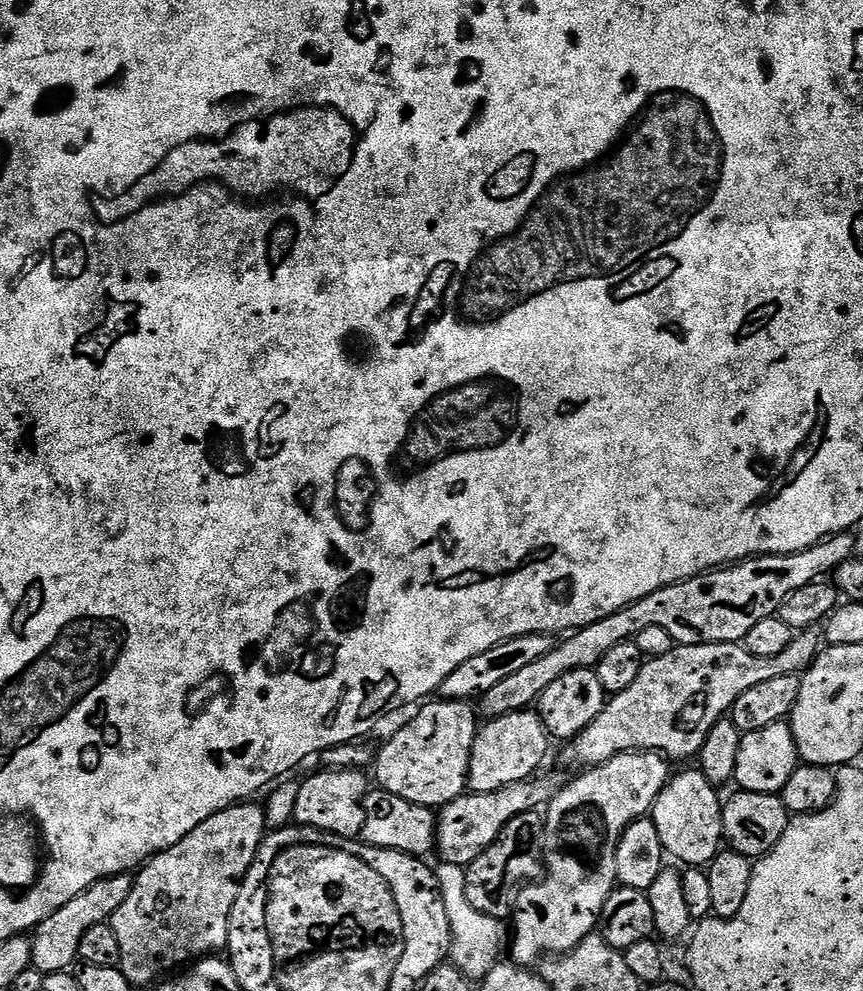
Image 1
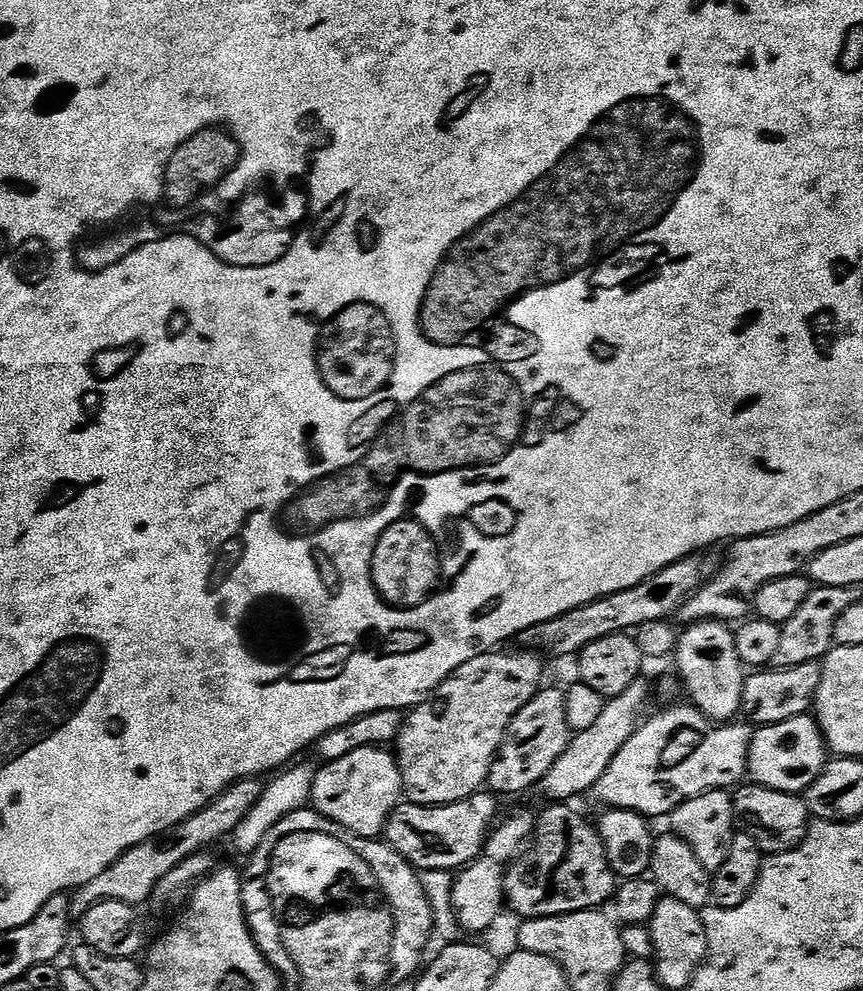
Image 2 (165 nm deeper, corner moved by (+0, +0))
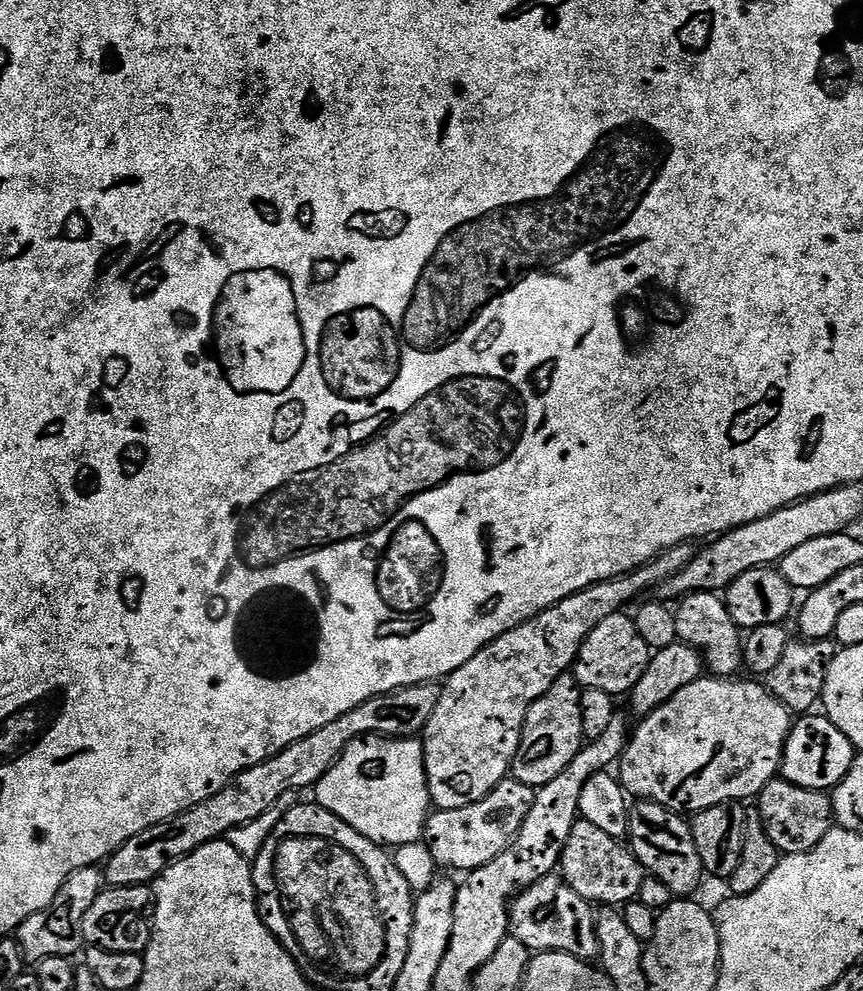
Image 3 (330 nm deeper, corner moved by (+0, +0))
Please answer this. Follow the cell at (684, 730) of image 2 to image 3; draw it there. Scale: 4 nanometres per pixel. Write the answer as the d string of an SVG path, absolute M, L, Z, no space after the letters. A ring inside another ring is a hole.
M701 678L690 682L690 686L678 690L678 694L674 694L674 698L667 700L661 708L654 710L649 716L643 717L643 719L637 723L640 724L637 728L635 725L628 744L625 746L624 752L618 761L618 769L620 768L620 772L618 771L618 779L629 797L635 798L636 800L652 800L655 804L660 804L663 808L668 808L672 812L695 814L706 810L710 806L745 802L744 800L750 799L751 796L752 799L759 797L764 787L772 780L777 779L780 771L780 763L784 757L784 747L786 746L788 731L792 729L794 723L793 713L789 712L786 706L782 706L782 702L778 702L778 698L774 698L774 694L770 694L763 683L757 682L752 678L747 678L748 680L740 679L741 678Z

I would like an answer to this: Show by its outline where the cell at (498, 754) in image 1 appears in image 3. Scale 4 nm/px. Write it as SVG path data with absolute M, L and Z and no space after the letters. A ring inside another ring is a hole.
M565 674L553 682L542 698L529 706L516 757L512 759L511 779L535 790L546 786L546 782L551 782L557 774L566 770L566 766L570 766L574 754L578 754L580 745L586 740L582 730L581 691L575 675Z

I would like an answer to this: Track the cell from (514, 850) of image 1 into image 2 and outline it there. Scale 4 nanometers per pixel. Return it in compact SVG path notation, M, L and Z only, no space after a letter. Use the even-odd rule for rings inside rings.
M552 802L547 806L549 808L544 813L536 816L534 843L509 864L504 879L504 903L507 911L515 913L521 921L603 909L604 903L607 900L609 903L615 897L618 887L618 877L608 865L597 825L593 821L591 824L582 813L575 812L567 803Z

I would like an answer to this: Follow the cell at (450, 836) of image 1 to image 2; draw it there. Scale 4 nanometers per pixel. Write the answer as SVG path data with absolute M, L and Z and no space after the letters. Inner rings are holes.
M641 678L630 682L630 686L626 686L626 690L622 690L622 694L605 699L600 717L585 732L575 733L568 741L562 758L558 758L558 762L554 762L550 774L546 774L546 778L540 780L538 792L549 796L547 799L552 802L572 802L575 796L580 796L583 792L584 795L591 793L598 778L602 778L602 774L606 774L606 766L610 766L610 762L614 762L618 750L622 750L622 746L626 746L626 742L630 742L630 738L640 727L649 711L649 709L647 710L648 699L652 696L652 688L646 680Z

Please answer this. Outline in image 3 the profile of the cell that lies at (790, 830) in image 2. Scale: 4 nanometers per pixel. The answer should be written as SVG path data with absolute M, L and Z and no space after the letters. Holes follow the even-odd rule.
M777 778L760 792L758 803L762 826L781 854L798 854L818 846L818 842L822 842L834 827L832 797L828 792L794 786L794 782Z

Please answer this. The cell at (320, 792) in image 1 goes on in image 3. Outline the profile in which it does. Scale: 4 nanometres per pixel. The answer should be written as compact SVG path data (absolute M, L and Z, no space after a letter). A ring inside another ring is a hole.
M362 736L352 740L314 786L315 803L342 818L377 846L419 841L430 815L430 790L424 769L424 745L416 738Z

